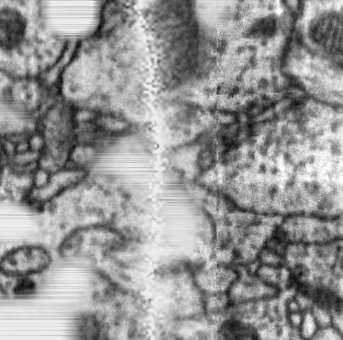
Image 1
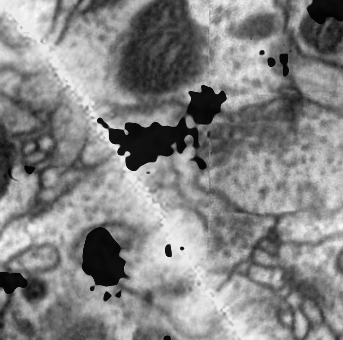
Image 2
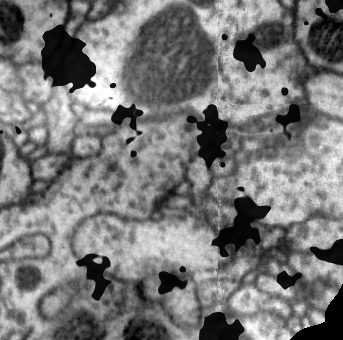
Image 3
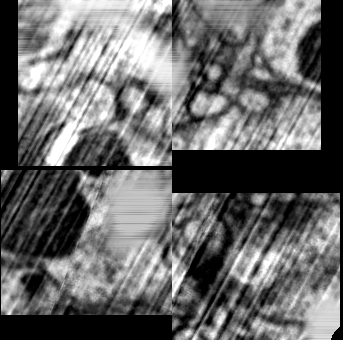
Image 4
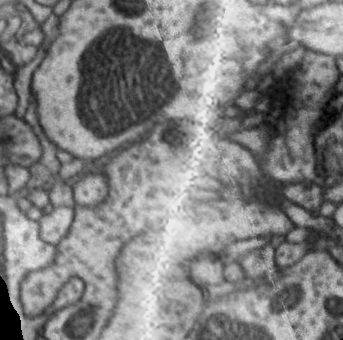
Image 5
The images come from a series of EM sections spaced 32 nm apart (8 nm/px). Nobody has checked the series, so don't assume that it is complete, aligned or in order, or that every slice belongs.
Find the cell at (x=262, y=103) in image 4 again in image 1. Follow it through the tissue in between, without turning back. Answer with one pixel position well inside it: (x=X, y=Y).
(x=82, y=155)

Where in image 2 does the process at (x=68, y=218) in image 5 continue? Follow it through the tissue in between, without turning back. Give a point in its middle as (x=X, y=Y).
(x=52, y=177)

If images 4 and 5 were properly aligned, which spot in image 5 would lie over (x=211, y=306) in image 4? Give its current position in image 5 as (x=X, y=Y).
(x=284, y=213)

